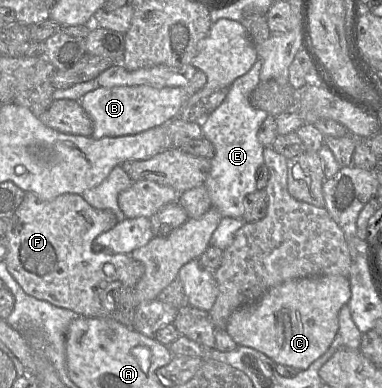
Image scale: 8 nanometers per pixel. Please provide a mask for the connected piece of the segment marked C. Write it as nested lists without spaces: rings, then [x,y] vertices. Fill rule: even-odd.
[[[322,275],[283,282],[256,301],[235,310],[229,317],[226,331],[238,346],[262,352],[276,364],[303,371],[330,347],[338,331],[341,307],[351,297],[349,278]]]

